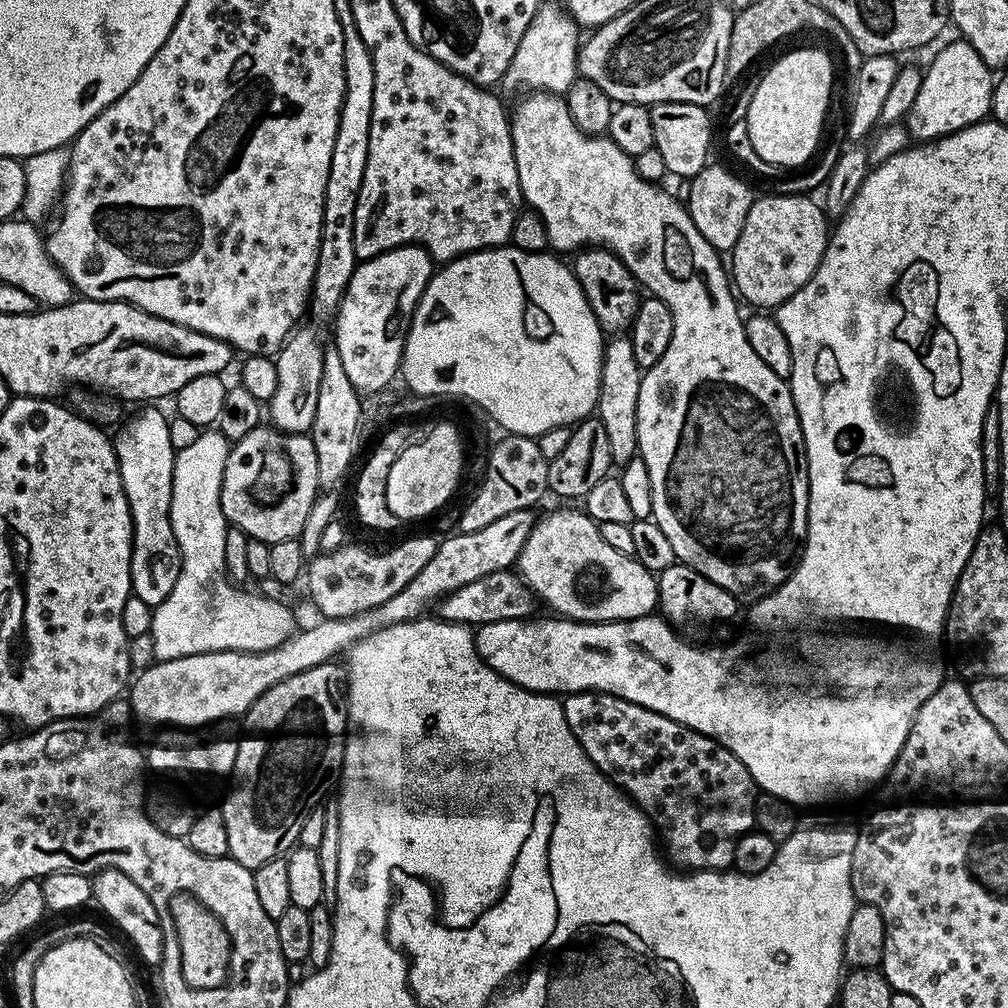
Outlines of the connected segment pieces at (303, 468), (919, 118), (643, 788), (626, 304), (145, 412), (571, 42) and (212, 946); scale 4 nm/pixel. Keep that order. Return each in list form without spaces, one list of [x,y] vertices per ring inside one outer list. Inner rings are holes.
[[[261,426],[250,430],[246,438],[235,441],[229,447],[226,470],[222,474],[220,505],[231,527],[240,528],[249,538],[271,546],[283,540],[295,540],[301,535],[299,532],[310,523],[310,508],[314,506],[321,488],[318,454],[311,435]]]
[[[956,38],[953,44],[948,44],[932,61],[928,68],[923,69],[924,81],[922,90],[918,90],[918,98],[914,98],[914,106],[909,110],[906,117],[906,127],[909,137],[916,142],[941,140],[943,136],[954,134],[971,124],[978,124],[992,111],[992,89],[994,87],[993,69],[982,62],[978,50],[970,46],[967,40]]]
[[[573,692],[563,697],[562,703],[564,705],[564,713],[566,714],[566,722],[570,726],[574,738],[578,738],[578,742],[582,746],[584,753],[590,758],[590,762],[594,762],[594,766],[603,776],[608,777],[620,791],[627,794],[648,815],[648,819],[652,821],[655,835],[658,837],[667,859],[677,869],[728,870],[732,868],[734,846],[738,842],[738,838],[742,838],[747,832],[753,831],[756,823],[754,806],[756,805],[758,789],[756,783],[752,781],[750,770],[746,770],[746,766],[742,766],[742,762],[738,762],[738,758],[734,758],[734,754],[730,754],[730,750],[726,750],[726,746],[722,746],[717,740],[710,739],[706,734],[702,734],[693,728],[687,728],[685,724],[674,722],[654,710],[643,708],[634,702],[623,700],[617,696],[611,696],[605,692]]]
[[[607,246],[581,248],[572,258],[572,273],[582,286],[582,294],[586,294],[586,302],[590,302],[590,310],[594,310],[594,318],[600,331],[605,334],[627,333],[631,329],[642,299],[642,289],[636,283],[634,274],[630,274],[622,258],[615,256]]]
[[[144,406],[134,415],[114,438],[113,448],[119,462],[123,492],[130,506],[132,522],[131,586],[136,597],[153,608],[162,603],[174,588],[181,573],[181,548],[170,522],[170,502],[173,501],[173,470],[176,449],[170,441],[169,417],[158,406]]]
[[[541,3],[540,9],[534,14],[526,34],[522,34],[522,42],[518,42],[518,50],[514,50],[514,58],[503,78],[505,85],[523,90],[543,90],[557,94],[567,93],[572,83],[578,78],[578,53],[582,43],[581,29],[575,20],[564,11],[559,3]]]
[[[176,891],[168,899],[166,914],[176,932],[177,955],[180,958],[180,973],[192,989],[216,989],[227,983],[231,968],[232,947],[228,929],[222,926],[209,908],[196,896],[186,891]]]

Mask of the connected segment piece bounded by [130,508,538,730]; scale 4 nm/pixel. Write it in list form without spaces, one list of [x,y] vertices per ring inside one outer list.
[[[523,508],[522,510],[514,510],[514,514],[506,514],[502,518],[497,518],[495,522],[490,522],[490,526],[482,526],[482,530],[457,531],[456,536],[448,536],[445,540],[441,539],[437,543],[434,558],[430,558],[430,562],[426,562],[426,566],[422,566],[422,570],[418,570],[415,578],[402,590],[398,590],[398,594],[394,594],[394,598],[353,616],[337,620],[321,619],[319,621],[321,624],[316,624],[313,628],[306,629],[305,632],[303,630],[293,632],[286,642],[282,642],[282,646],[278,646],[274,650],[266,650],[265,652],[203,652],[186,658],[152,662],[152,665],[140,677],[137,675],[131,681],[130,707],[133,717],[137,721],[140,719],[144,724],[164,724],[160,726],[171,726],[176,730],[200,730],[205,726],[216,726],[212,724],[218,723],[219,720],[228,720],[231,716],[243,717],[244,713],[250,710],[250,706],[254,706],[254,702],[258,698],[262,698],[262,694],[266,694],[266,690],[270,690],[270,686],[274,686],[302,670],[310,670],[319,664],[329,663],[333,658],[336,658],[339,652],[340,655],[347,653],[348,649],[362,638],[366,638],[386,626],[394,626],[398,622],[406,622],[407,620],[421,619],[423,612],[420,611],[427,604],[433,603],[432,605],[435,605],[443,600],[449,592],[458,590],[470,582],[478,582],[478,578],[482,578],[486,574],[511,569],[519,561],[522,546],[526,542],[526,538],[530,538],[537,519],[537,513],[533,509]]]

